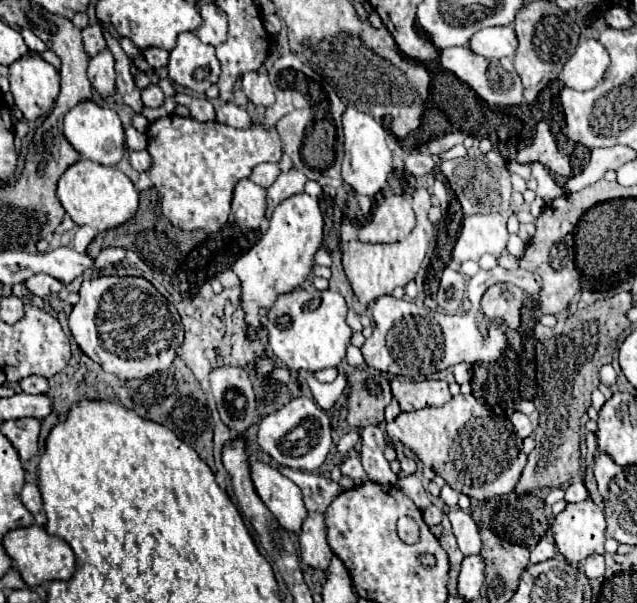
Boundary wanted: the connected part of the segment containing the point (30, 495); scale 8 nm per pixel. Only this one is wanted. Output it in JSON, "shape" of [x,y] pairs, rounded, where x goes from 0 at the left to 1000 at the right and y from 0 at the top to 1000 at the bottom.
{"shape":[[[55,799],[49,803],[39,803],[36,806],[36,816],[33,816],[33,833],[36,839],[52,852],[55,859],[55,869],[61,872],[71,872],[74,859],[71,859],[71,849],[68,849],[68,833],[64,833],[64,819],[61,819],[61,809]]]}

